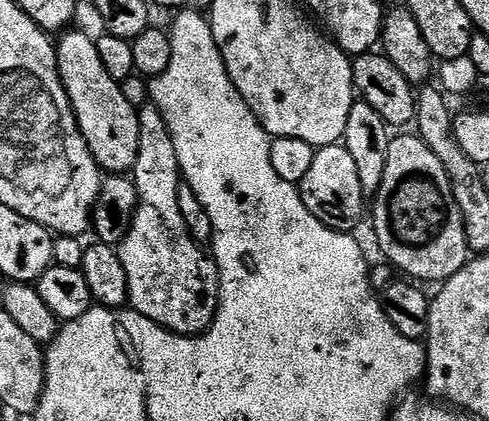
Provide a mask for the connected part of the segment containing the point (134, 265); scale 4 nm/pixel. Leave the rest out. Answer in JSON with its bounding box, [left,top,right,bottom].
[116,107,218,337]

